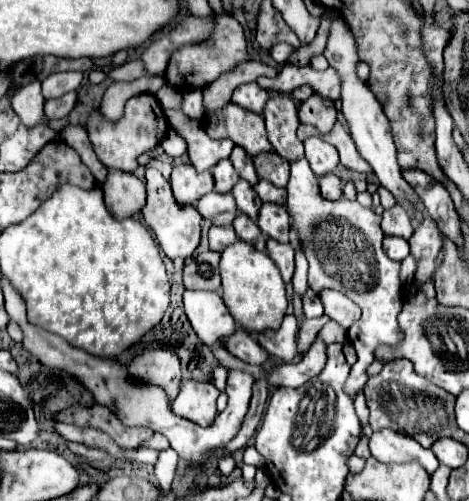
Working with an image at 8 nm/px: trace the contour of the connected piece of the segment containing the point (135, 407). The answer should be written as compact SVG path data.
M24 317L24 321L20 319L18 325L24 331L24 347L34 357L38 357L46 367L62 369L62 371L68 371L74 377L78 377L94 393L94 399L100 405L110 407L124 425L130 425L130 427L132 425L142 425L142 427L148 427L148 429L154 429L154 431L162 433L170 441L170 447L178 453L178 457L184 459L184 461L190 461L192 465L200 463L198 459L202 459L202 455L206 455L214 447L224 445L226 441L230 441L238 433L238 429L240 429L240 425L246 417L248 403L250 403L250 397L252 397L252 385L254 385L254 377L248 371L238 371L238 369L228 371L228 385L226 385L228 407L222 413L218 413L218 417L214 419L214 423L210 427L198 427L196 423L192 423L188 419L182 419L182 417L172 413L168 397L160 387L134 383L126 375L126 369L120 367L118 363L102 359L102 357L94 357L94 355L90 355L90 353L86 353L78 347L72 347L62 337L58 337L54 333L48 333L38 325L28 323L26 317Z

